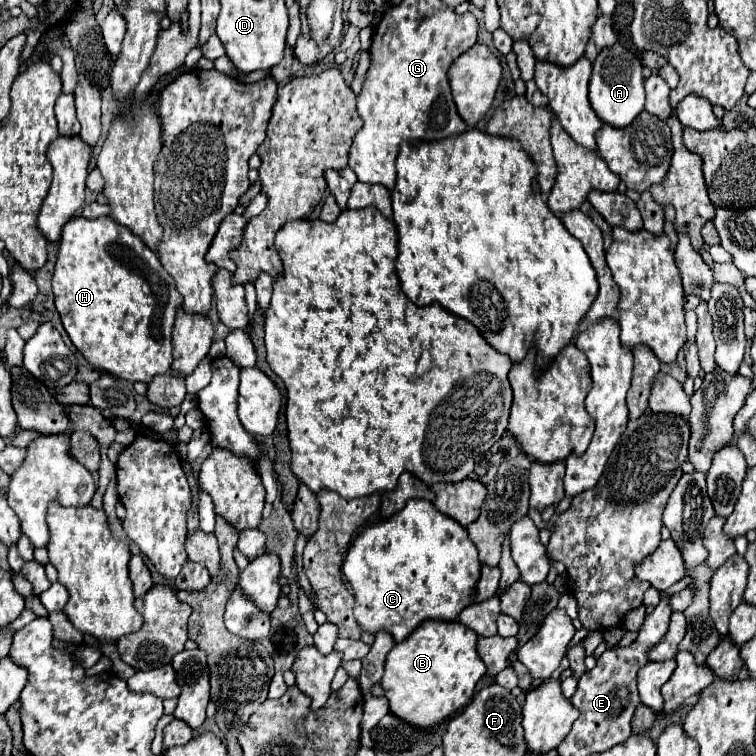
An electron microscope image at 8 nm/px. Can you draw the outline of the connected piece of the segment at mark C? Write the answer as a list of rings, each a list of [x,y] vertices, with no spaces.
[[[408,500],[398,514],[364,528],[356,536],[346,554],[342,574],[350,582],[356,598],[354,618],[358,626],[372,634],[386,630],[392,634],[394,642],[402,642],[424,620],[456,620],[458,614],[472,604],[472,594],[476,594],[476,582],[480,578],[480,566],[478,550],[468,538],[466,528],[440,514],[432,502]]]

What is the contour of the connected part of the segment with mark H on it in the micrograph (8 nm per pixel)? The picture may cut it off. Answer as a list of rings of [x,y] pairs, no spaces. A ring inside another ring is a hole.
[[[82,216],[72,218],[62,228],[62,240],[52,278],[56,310],[64,324],[64,330],[78,352],[112,376],[130,382],[150,382],[158,374],[166,374],[172,364],[172,326],[176,310],[182,306],[180,292],[174,286],[172,276],[164,270],[158,256],[126,226],[112,218],[88,220]]]

